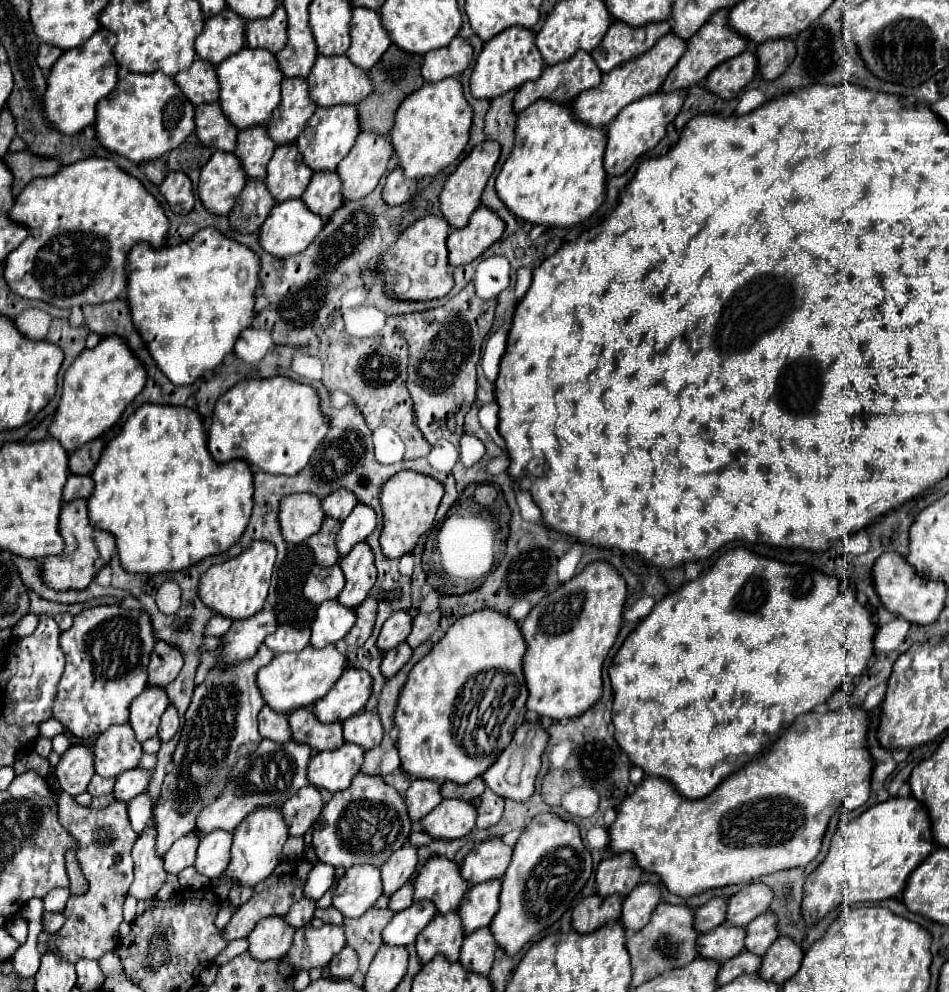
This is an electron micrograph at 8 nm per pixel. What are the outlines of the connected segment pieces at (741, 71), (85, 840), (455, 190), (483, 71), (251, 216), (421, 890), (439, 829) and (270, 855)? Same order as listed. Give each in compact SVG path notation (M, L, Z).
M748 49L734 59L720 63L706 79L706 89L722 99L734 99L756 75L758 61L756 55Z
M66 791L58 793L58 815L62 827L76 839L76 859L82 865L82 873L88 879L88 893L84 897L70 897L64 913L66 923L58 931L58 939L48 943L50 951L58 951L64 959L76 963L80 957L98 959L104 951L112 949L118 941L118 925L122 919L122 905L126 891L132 883L132 845L136 835L126 815L128 803L112 803L106 809L82 807Z
M484 141L480 145L476 145L472 149L470 155L464 157L464 161L458 165L458 169L448 177L446 185L444 185L444 191L440 195L440 209L442 209L442 215L446 215L446 221L452 225L452 227L466 227L470 215L474 213L474 209L480 205L480 197L482 197L482 191L486 189L486 183L496 167L496 161L500 157L500 147L498 143L494 141Z
M510 27L484 43L470 77L470 91L476 99L494 99L510 89L518 89L526 81L538 79L544 67L546 63L536 47L536 35L526 27Z
M248 179L228 215L232 229L238 233L256 233L274 205L276 201L266 189L266 183L258 179Z
M432 857L414 881L414 901L428 899L438 907L438 913L448 913L458 907L462 895L468 891L460 867L446 857Z
M442 799L442 803L422 819L422 825L432 837L460 839L474 829L476 815L476 807L470 801Z
M258 807L254 815L248 815L236 829L234 829L234 843L232 843L232 861L226 869L226 879L236 881L248 887L254 887L262 879L266 879L274 867L280 863L282 847L288 839L286 819L282 819L282 811L276 807Z

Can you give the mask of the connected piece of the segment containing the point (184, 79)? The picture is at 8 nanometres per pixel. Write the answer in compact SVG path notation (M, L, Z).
M194 59L194 63L186 71L180 71L174 81L182 87L192 105L214 103L218 101L218 79L214 79L214 71L216 67L212 63Z

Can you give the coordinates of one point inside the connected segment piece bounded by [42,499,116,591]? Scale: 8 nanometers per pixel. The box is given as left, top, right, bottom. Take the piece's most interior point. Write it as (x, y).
(88, 549)

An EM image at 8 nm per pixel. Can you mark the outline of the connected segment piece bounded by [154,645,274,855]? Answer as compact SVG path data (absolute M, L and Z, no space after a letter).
M262 645L250 659L210 669L204 683L196 685L192 703L186 711L186 725L172 759L172 769L164 777L162 795L156 809L154 825L158 831L158 855L164 855L174 841L194 829L202 807L212 803L222 793L222 787L226 787L226 779L230 779L230 769L234 767L236 759L258 749L262 735L258 733L256 717L266 703L258 691L256 675L272 659L274 651Z

